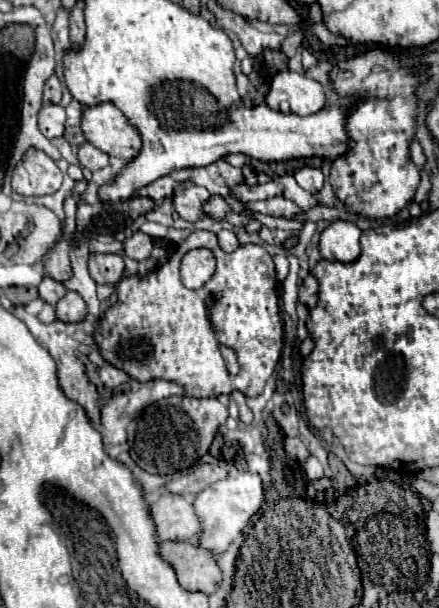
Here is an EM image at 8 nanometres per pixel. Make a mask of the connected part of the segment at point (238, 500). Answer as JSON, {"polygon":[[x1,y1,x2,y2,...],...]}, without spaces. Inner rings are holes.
{"polygon":[[242,471,236,477,228,477,218,483,208,485,194,499,196,513,202,519,200,545,214,551,216,555,220,555,236,539,236,535,242,533,242,529,248,525,248,519,260,509,262,501,264,501,262,479,260,479,260,475,250,473,250,471]]}

